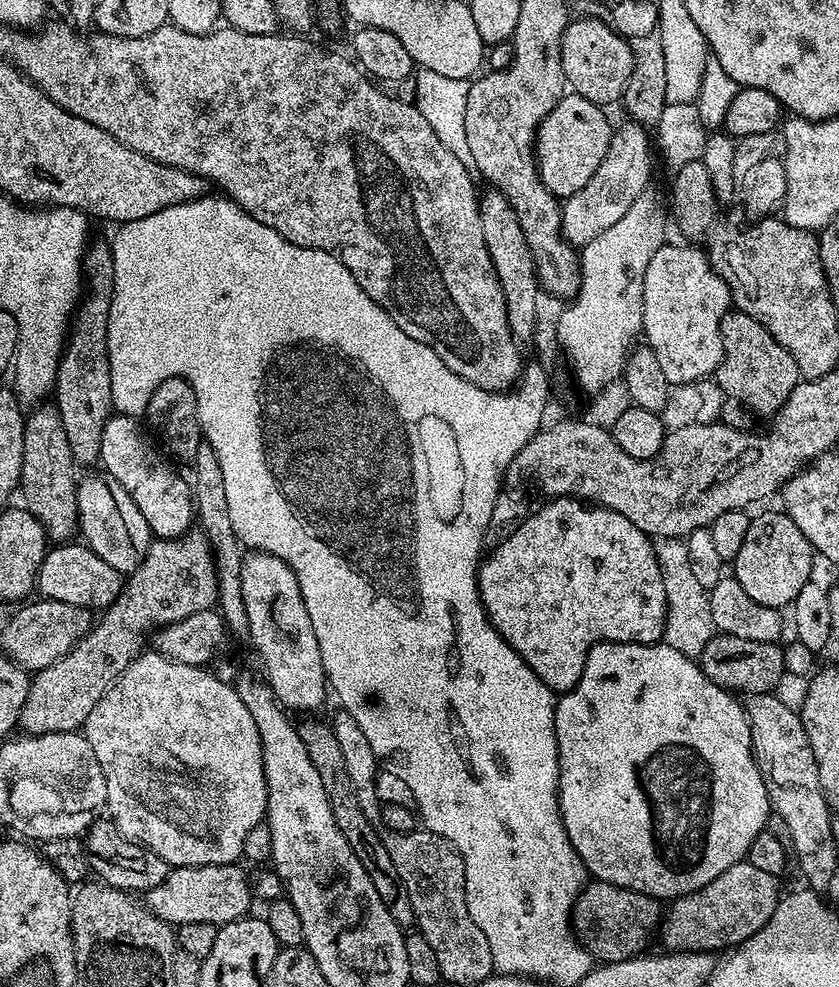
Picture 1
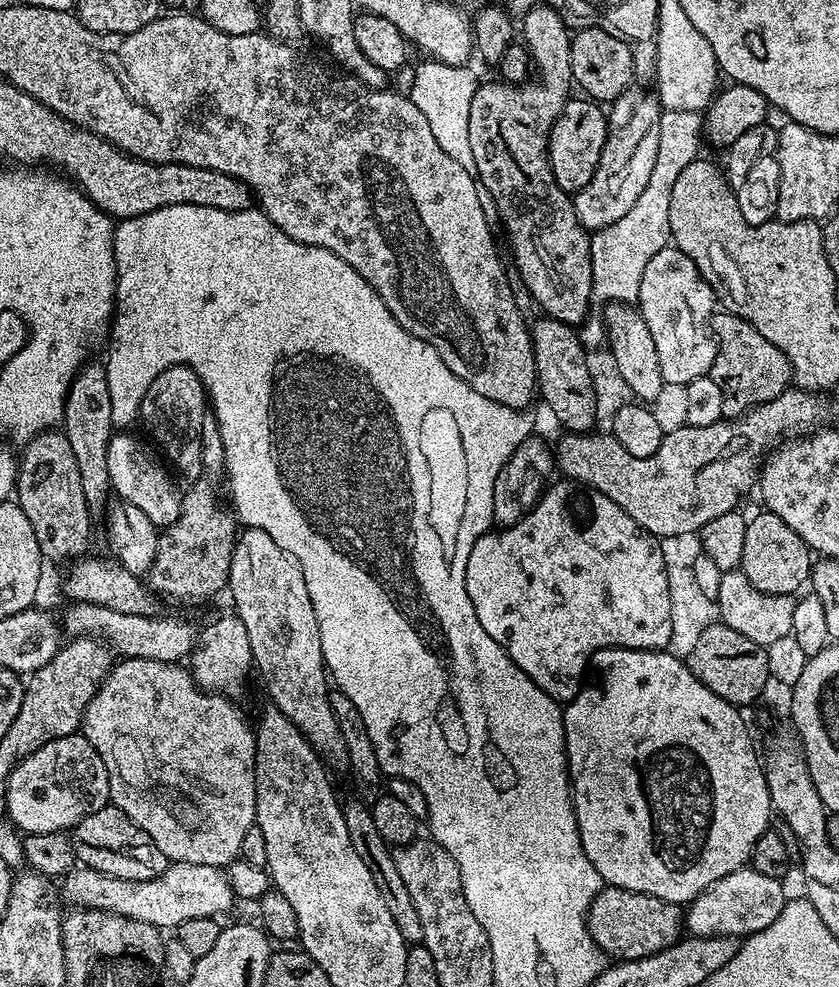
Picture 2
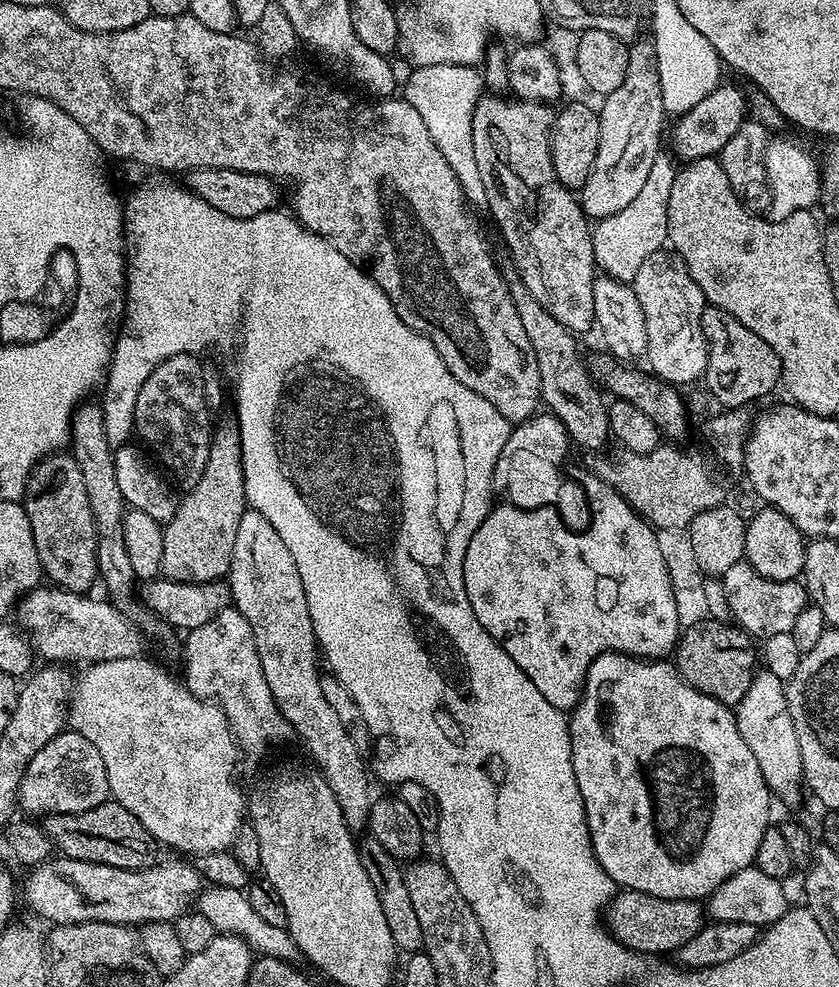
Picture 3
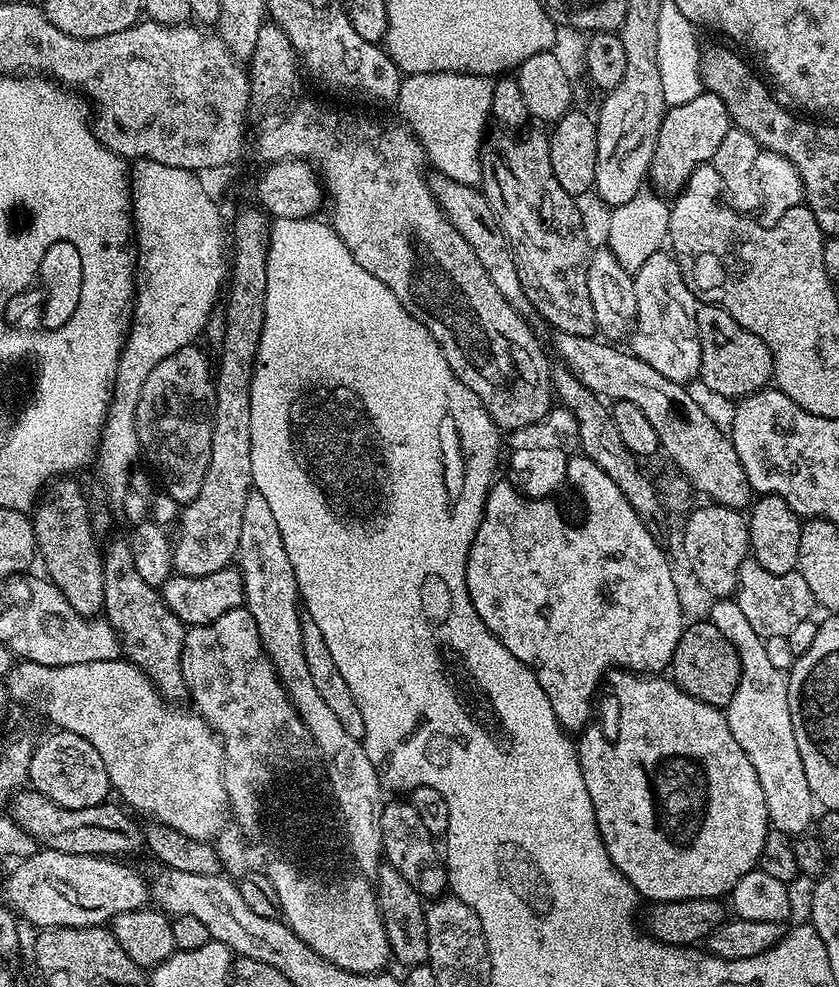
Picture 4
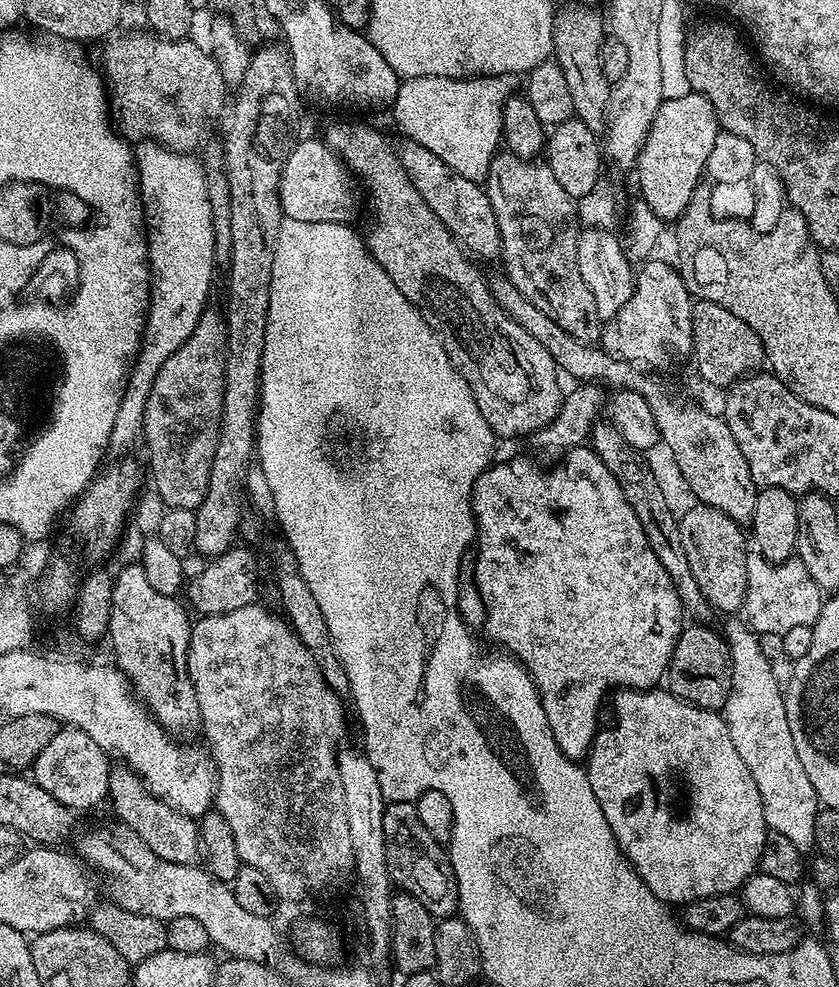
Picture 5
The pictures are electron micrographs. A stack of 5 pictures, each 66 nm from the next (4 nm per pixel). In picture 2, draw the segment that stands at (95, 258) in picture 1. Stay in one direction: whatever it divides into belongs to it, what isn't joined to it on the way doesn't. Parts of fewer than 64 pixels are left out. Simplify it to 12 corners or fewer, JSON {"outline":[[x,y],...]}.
{"outline":[[85,363],[64,397],[62,431],[100,514],[113,495],[114,425],[104,364]]}

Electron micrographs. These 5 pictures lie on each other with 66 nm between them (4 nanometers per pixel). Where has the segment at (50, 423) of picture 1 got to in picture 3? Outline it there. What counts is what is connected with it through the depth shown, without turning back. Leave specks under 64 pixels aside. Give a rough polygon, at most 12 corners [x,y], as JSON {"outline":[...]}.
{"outline":[[44,457],[22,503],[43,575],[66,592],[98,580],[82,470]]}

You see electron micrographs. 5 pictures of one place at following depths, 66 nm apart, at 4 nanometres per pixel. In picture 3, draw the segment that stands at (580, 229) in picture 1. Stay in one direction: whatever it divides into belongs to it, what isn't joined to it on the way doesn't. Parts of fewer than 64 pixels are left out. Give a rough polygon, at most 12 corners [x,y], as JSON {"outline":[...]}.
{"outline":[[656,45],[628,49],[578,192],[593,221],[634,202],[662,152]]}

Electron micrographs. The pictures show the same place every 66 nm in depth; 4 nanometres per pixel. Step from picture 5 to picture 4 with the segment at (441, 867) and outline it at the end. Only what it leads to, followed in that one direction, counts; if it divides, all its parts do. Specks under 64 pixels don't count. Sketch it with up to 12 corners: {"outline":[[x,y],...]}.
{"outline":[[387,801],[385,861],[423,897],[447,889],[411,801]]}

